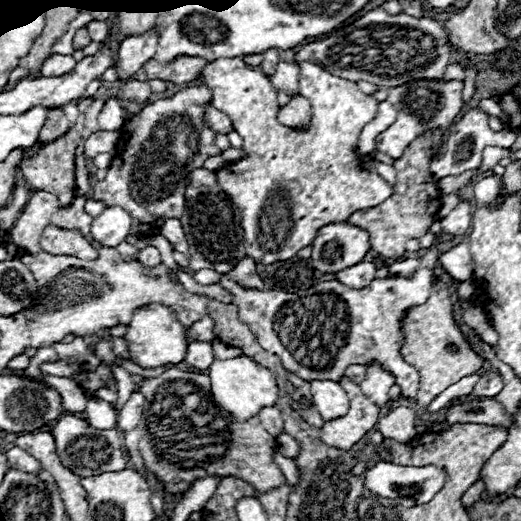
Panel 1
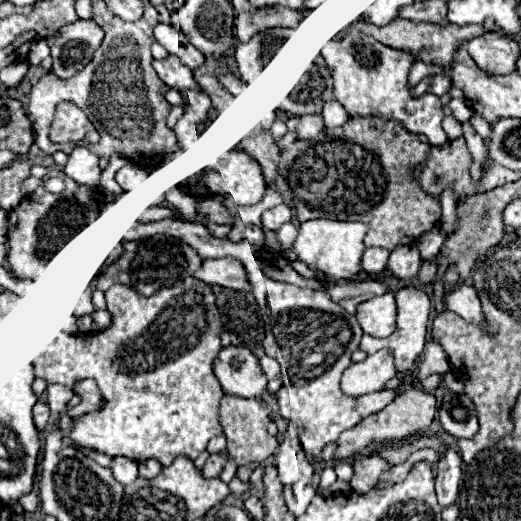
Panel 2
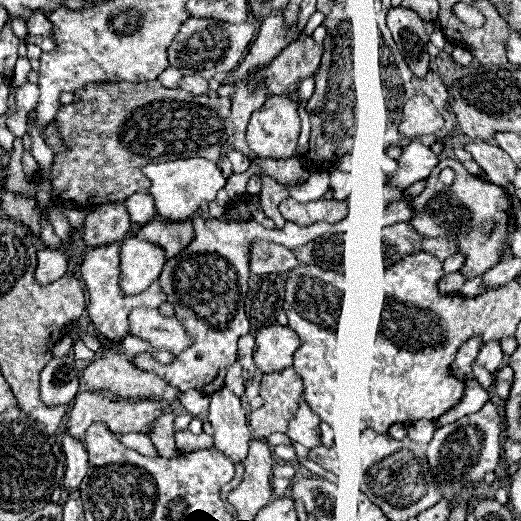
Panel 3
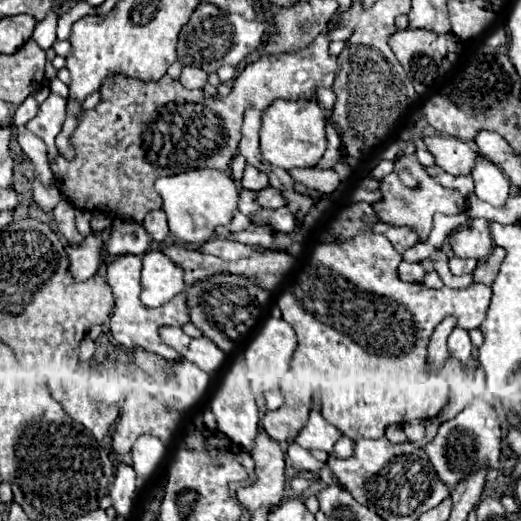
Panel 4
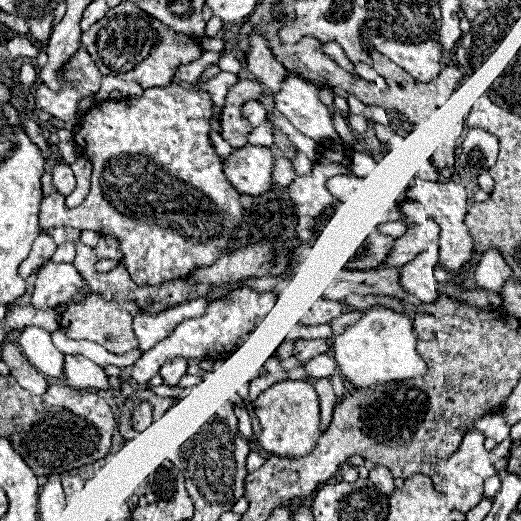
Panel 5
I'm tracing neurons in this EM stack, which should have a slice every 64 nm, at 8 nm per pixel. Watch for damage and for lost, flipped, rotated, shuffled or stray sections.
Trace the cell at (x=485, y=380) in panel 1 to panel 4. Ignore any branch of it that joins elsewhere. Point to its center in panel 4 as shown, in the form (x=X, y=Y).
(x=125, y=474)

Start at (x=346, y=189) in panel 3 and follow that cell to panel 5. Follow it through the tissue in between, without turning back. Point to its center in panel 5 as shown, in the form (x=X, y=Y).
(x=170, y=371)

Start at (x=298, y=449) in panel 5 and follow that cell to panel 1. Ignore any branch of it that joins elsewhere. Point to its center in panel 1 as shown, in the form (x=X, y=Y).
(x=158, y=340)

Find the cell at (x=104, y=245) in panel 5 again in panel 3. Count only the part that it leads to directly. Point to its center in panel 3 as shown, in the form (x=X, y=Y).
(x=451, y=284)

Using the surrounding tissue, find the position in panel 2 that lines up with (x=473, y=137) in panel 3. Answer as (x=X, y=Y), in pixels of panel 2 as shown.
(x=23, y=153)

